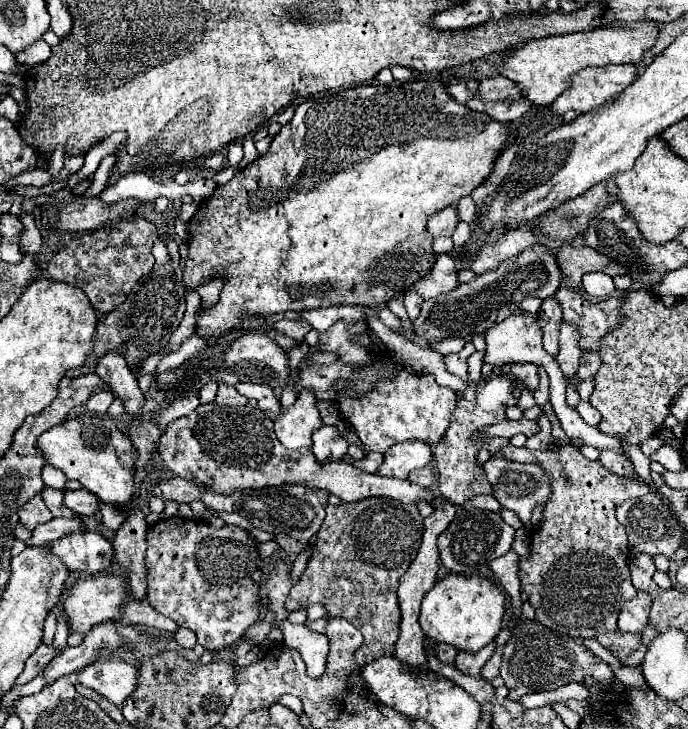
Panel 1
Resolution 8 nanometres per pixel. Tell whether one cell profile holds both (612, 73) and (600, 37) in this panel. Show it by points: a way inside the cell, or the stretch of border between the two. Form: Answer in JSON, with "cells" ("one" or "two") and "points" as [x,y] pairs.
{"cells":"two","points":[[547,108],[567,88],[571,87],[572,75],[580,72],[582,69],[606,66],[610,63],[636,65]]}

